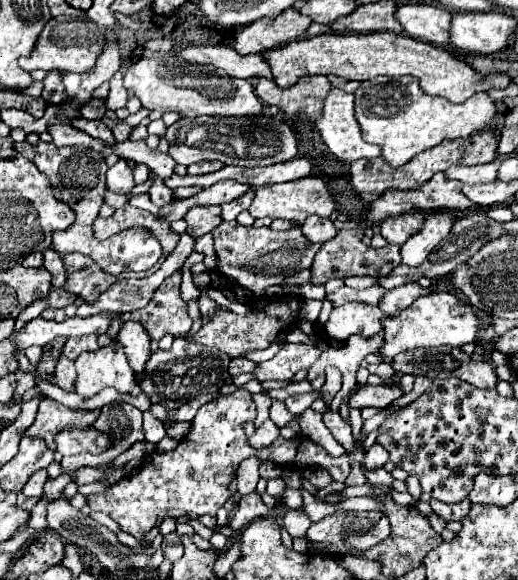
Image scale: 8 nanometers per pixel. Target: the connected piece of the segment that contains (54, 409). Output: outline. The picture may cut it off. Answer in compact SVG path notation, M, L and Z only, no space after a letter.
M44 398L40 402L36 422L30 426L30 430L26 430L26 436L44 438L48 448L56 450L54 436L60 432L60 428L64 428L64 426L92 426L96 422L96 418L98 418L98 410L78 412L78 410L70 410L62 404L58 404L52 398Z

